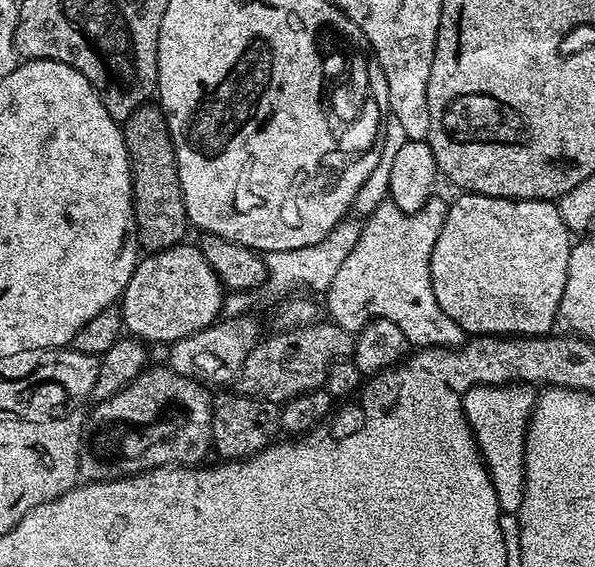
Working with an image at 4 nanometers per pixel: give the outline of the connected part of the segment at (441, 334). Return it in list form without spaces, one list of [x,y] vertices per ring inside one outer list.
[[[388,198],[362,221],[357,246],[353,246],[325,293],[325,312],[334,324],[358,334],[370,320],[389,318],[389,322],[401,326],[408,345],[416,349],[457,348],[464,343],[461,326],[437,306],[429,274],[433,242],[441,234],[448,207],[446,199],[432,198],[421,211],[408,214]]]

